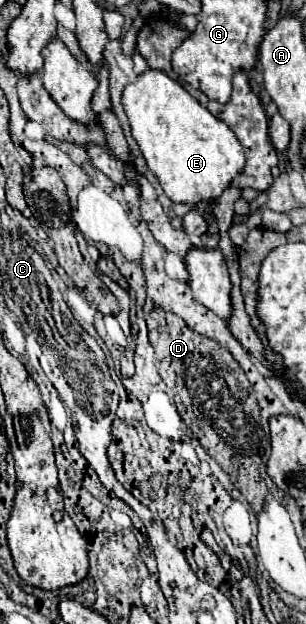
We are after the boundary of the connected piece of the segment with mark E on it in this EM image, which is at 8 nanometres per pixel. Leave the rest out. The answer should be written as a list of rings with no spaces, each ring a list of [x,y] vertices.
[[[147,69],[145,73],[137,75],[137,79],[123,89],[123,107],[131,123],[133,139],[137,141],[149,171],[159,179],[165,195],[173,203],[197,205],[201,201],[215,199],[223,193],[225,187],[229,187],[231,179],[239,171],[243,171],[245,155],[233,131],[221,119],[211,115],[207,107],[203,107],[195,97],[191,97],[179,83],[169,79],[163,71]]]

